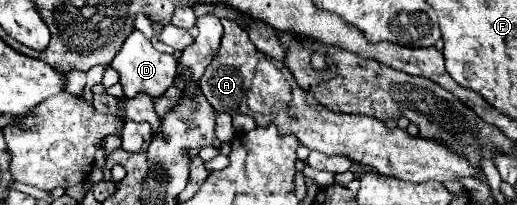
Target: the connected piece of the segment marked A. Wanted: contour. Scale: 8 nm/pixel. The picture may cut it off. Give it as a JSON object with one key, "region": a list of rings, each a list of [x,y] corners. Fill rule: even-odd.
{"region":[[[222,18],[224,36],[218,54],[208,64],[204,76],[200,78],[198,86],[208,102],[214,106],[216,112],[228,114],[248,114],[248,116],[268,116],[268,124],[276,124],[280,134],[294,134],[304,146],[310,150],[334,156],[344,154],[354,162],[366,164],[374,168],[378,174],[394,176],[400,180],[410,182],[444,182],[454,180],[456,176],[474,176],[474,170],[464,158],[456,156],[448,148],[424,140],[420,136],[412,138],[406,130],[394,128],[388,130],[380,120],[368,116],[354,116],[354,114],[336,114],[322,106],[311,93],[298,88],[289,70],[282,64],[270,60],[270,68],[264,72],[264,80],[254,80],[258,74],[258,64],[262,62],[264,54],[256,50],[250,42],[248,34],[232,20]],[[294,112],[295,117],[291,117]]]}

